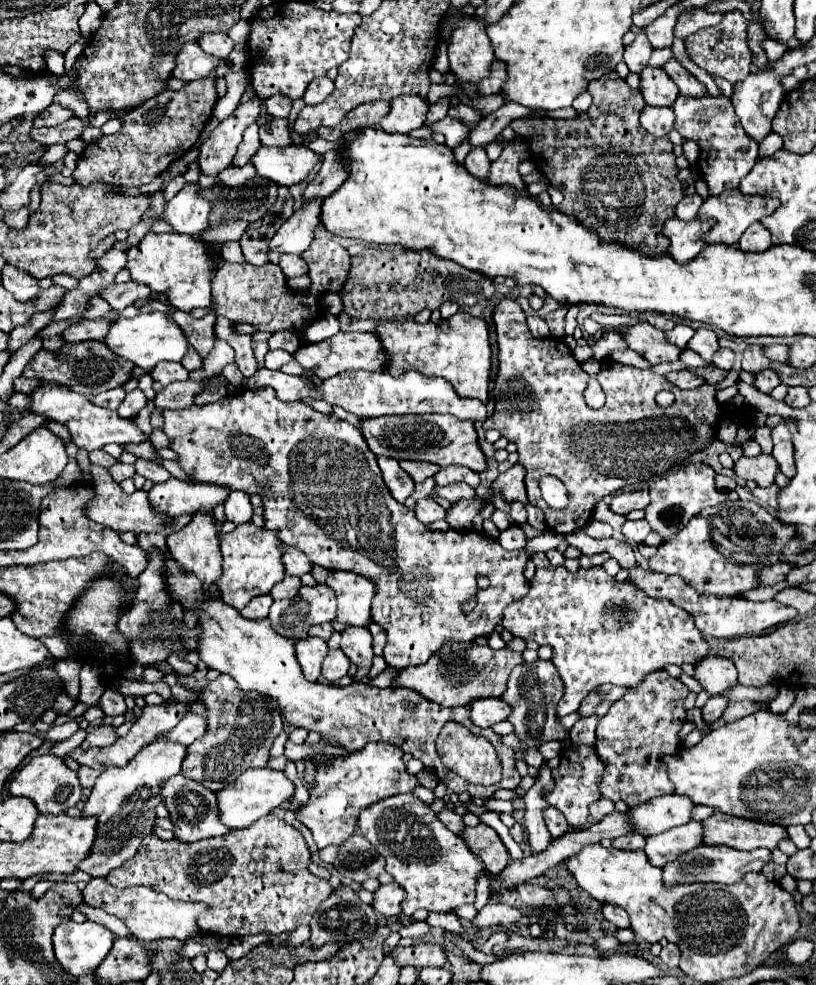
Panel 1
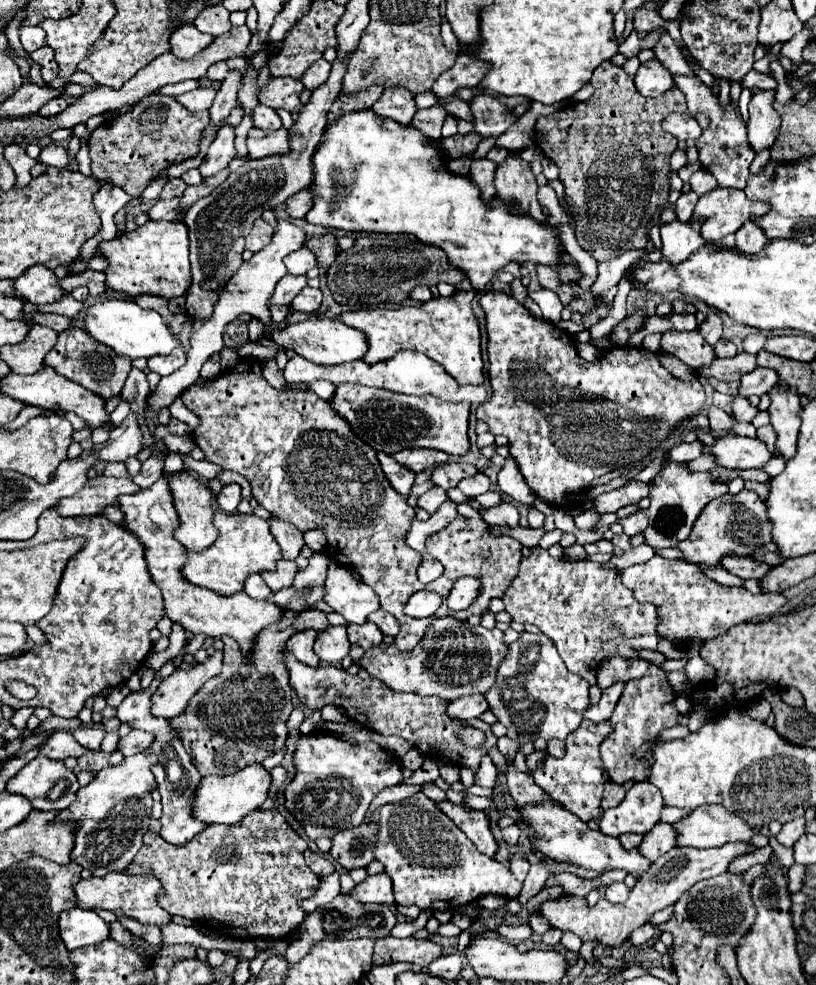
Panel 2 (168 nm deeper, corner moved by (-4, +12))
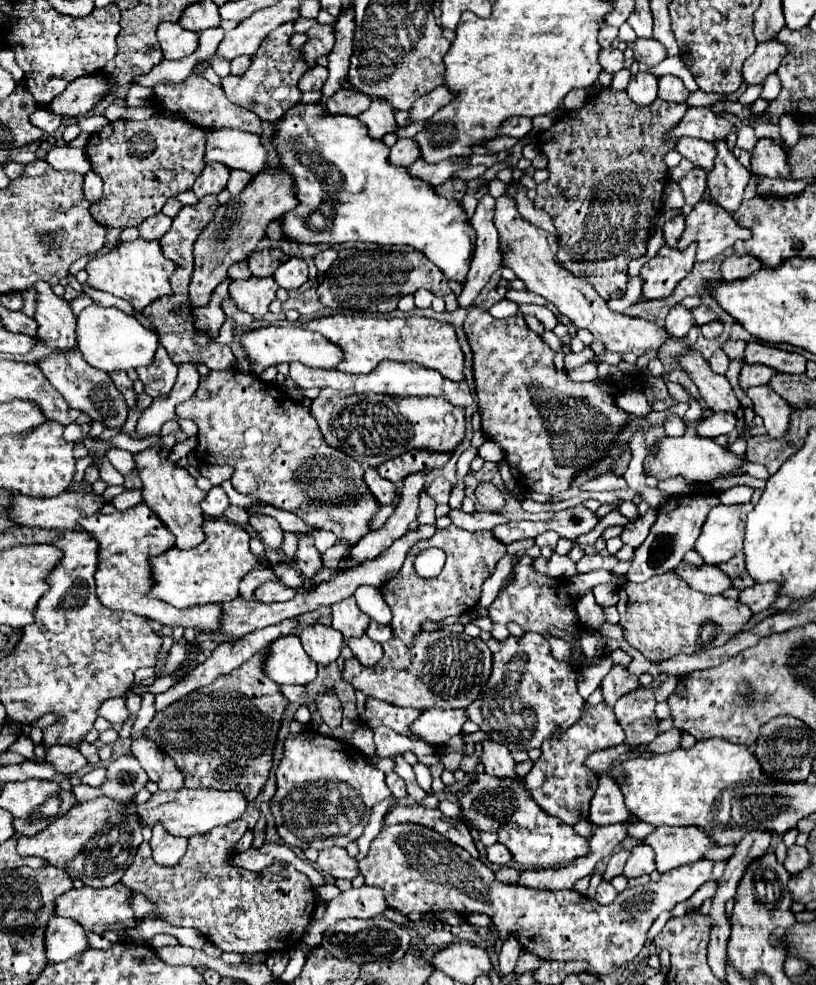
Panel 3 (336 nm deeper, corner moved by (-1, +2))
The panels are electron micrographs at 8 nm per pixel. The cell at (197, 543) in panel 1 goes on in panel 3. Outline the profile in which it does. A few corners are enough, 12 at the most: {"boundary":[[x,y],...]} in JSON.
{"boundary":[[161,444],[135,454],[145,504],[179,550],[205,540],[205,492]]}

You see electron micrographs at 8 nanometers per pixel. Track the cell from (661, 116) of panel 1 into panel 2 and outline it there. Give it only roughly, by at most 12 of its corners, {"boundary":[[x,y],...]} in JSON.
{"boundary":[[682,114],[666,116],[664,130],[682,142],[698,140],[702,128]]}

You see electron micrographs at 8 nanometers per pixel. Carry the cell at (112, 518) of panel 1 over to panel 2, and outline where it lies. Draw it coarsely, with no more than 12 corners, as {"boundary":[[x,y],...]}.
{"boundary":[[96,476],[54,506],[60,516],[96,516],[122,494],[130,478]]}

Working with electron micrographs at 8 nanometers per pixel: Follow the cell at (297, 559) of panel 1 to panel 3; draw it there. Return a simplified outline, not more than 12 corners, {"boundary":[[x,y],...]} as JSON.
{"boundary":[[249,516],[263,544],[281,552],[283,530],[275,518]]}

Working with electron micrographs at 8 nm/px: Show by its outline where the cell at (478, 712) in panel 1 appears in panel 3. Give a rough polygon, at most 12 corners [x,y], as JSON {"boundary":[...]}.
{"boundary":[[429,708],[411,732],[431,746],[459,734],[465,710]]}

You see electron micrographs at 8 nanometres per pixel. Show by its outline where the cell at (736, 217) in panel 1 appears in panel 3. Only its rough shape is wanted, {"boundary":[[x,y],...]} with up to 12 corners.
{"boundary":[[699,202],[677,244],[711,260],[751,230],[715,202]]}

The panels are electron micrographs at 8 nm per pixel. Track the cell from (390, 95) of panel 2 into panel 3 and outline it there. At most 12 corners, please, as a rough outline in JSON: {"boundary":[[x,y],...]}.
{"boundary":[[379,98],[359,116],[371,138],[397,128],[395,108]]}

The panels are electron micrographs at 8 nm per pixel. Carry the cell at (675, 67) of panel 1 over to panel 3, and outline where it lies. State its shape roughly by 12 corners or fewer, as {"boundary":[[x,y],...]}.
{"boundary":[[637,38],[635,60],[653,68],[667,58],[655,38]]}

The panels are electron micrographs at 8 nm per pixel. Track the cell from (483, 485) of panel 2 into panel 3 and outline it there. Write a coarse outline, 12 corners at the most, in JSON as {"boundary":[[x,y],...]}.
{"boundary":[[481,482],[475,502],[499,512],[505,504],[503,494],[491,482]]}

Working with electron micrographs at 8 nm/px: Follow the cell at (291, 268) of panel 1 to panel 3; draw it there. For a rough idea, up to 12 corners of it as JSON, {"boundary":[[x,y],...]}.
{"boundary":[[289,258],[273,274],[285,290],[307,282],[307,262]]}

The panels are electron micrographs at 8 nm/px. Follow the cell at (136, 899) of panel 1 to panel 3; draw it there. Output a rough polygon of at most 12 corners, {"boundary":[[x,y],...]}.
{"boundary":[[71,888],[55,914],[87,932],[137,926],[133,890]]}

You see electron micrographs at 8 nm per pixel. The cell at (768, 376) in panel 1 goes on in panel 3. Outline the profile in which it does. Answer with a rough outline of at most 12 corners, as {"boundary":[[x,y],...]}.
{"boundary":[[715,412],[697,426],[697,434],[717,438],[729,434],[737,416]]}

